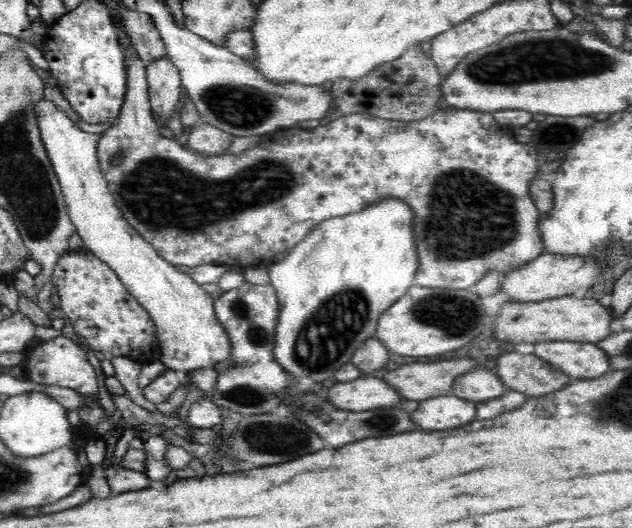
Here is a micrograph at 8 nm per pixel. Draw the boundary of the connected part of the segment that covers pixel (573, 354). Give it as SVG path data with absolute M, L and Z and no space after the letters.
M575 341L537 343L533 353L575 379L595 379L609 371L607 355L596 343L575 343Z

